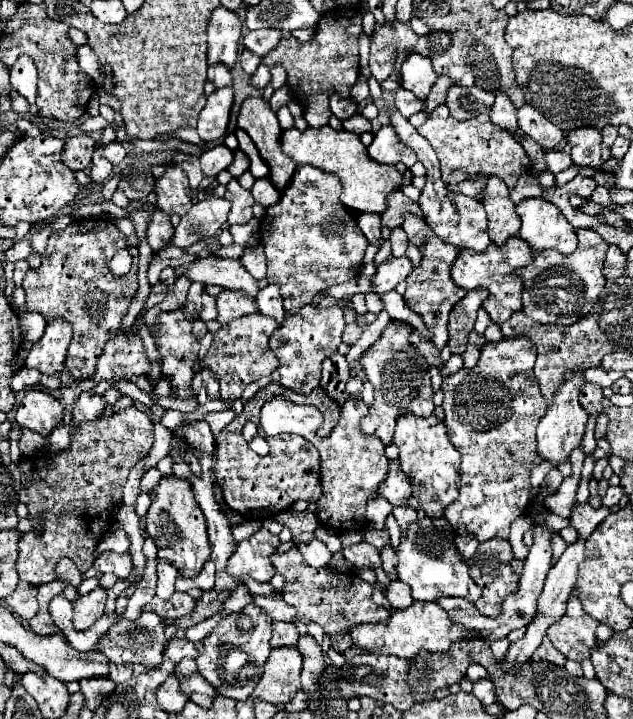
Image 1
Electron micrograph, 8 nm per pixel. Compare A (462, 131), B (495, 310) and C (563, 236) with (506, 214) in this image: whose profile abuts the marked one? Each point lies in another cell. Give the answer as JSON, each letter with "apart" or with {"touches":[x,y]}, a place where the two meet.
{"A":{"touches":[501,179]},"B":{"touches":[505,240]},"C":{"touches":[518,218]}}

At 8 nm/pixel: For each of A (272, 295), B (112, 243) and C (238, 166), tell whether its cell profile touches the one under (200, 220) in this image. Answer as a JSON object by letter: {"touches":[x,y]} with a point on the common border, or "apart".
{"A":"apart","B":"apart","C":"apart"}

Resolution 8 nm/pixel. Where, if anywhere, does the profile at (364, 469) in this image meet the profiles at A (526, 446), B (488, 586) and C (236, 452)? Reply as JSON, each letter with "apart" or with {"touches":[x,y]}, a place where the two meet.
{"A":"apart","B":"apart","C":{"touches":[318,470]}}

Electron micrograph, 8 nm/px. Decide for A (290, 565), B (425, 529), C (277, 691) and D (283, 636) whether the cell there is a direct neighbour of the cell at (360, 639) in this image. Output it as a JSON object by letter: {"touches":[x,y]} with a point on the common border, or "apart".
{"A":{"touches":[367,622]},"B":{"touches":[424,601]},"C":"apart","D":"apart"}

